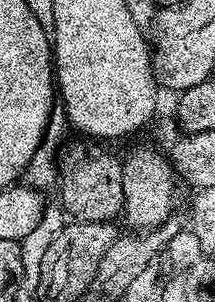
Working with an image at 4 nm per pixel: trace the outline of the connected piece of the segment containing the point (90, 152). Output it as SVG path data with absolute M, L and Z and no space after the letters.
M98 142L74 144L61 153L57 161L57 191L62 191L61 207L67 217L84 222L114 222L123 215L124 182L122 161Z

